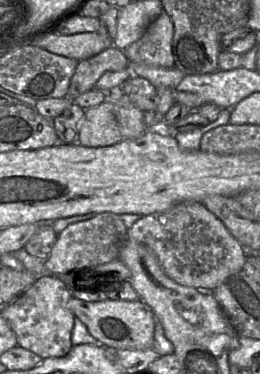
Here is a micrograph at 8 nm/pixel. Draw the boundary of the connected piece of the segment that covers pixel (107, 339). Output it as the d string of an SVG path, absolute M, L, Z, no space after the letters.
M71 296L67 306L86 325L89 333L105 346L116 349L147 349L154 345L156 316L141 298L135 301L109 298L90 302Z

